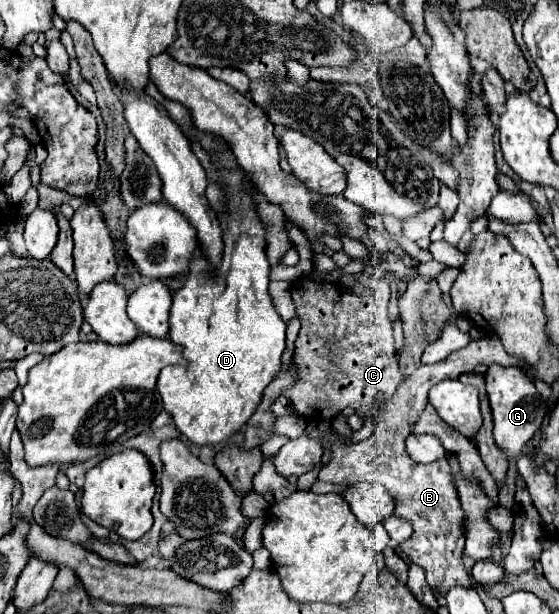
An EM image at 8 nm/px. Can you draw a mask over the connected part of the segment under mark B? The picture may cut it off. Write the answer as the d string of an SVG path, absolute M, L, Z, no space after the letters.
M496 334L484 336L476 342L470 342L466 348L450 354L446 360L432 364L432 366L420 366L412 376L408 376L394 394L392 400L386 402L380 416L376 418L376 432L364 442L356 444L344 444L334 432L318 430L322 440L330 444L330 462L324 466L318 474L320 480L332 482L332 484L356 484L356 482L380 482L384 484L392 496L396 498L396 516L408 518L414 524L414 534L400 546L402 552L410 558L410 562L418 564L426 572L426 582L432 588L440 588L442 594L450 586L470 586L470 578L466 570L462 568L462 548L464 548L464 532L462 532L462 518L464 512L460 508L458 492L450 478L450 466L448 460L441 458L428 464L416 464L406 452L406 436L410 424L422 414L428 390L446 380L446 378L458 378L464 372L472 372L480 364L500 364L500 366L520 366L522 360L508 356L502 348Z

